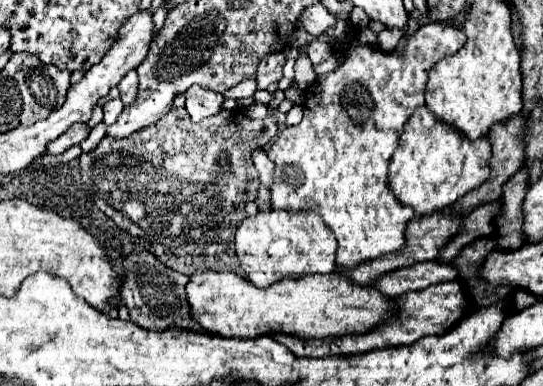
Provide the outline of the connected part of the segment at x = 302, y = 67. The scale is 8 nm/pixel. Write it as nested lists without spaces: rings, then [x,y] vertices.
[[[306,51],[300,53],[300,57],[298,57],[296,65],[294,65],[294,71],[296,71],[296,75],[294,75],[294,85],[296,85],[300,91],[304,91],[306,87],[310,87],[310,85],[314,83],[314,79],[316,79],[316,73],[314,73],[314,69],[312,69],[312,63],[310,63]]]

